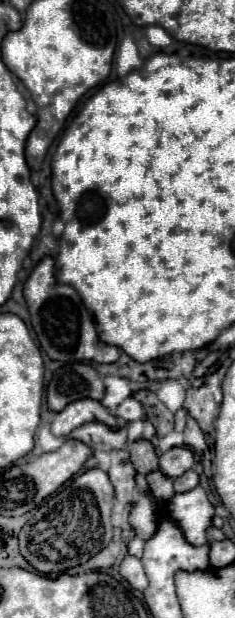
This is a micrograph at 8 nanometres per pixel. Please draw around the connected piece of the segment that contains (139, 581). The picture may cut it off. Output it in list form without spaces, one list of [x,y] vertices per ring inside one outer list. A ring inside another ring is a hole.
[[[125,556],[121,566],[119,566],[119,574],[135,588],[135,590],[145,590],[147,588],[147,576],[145,570],[141,566],[141,560],[135,556]]]

